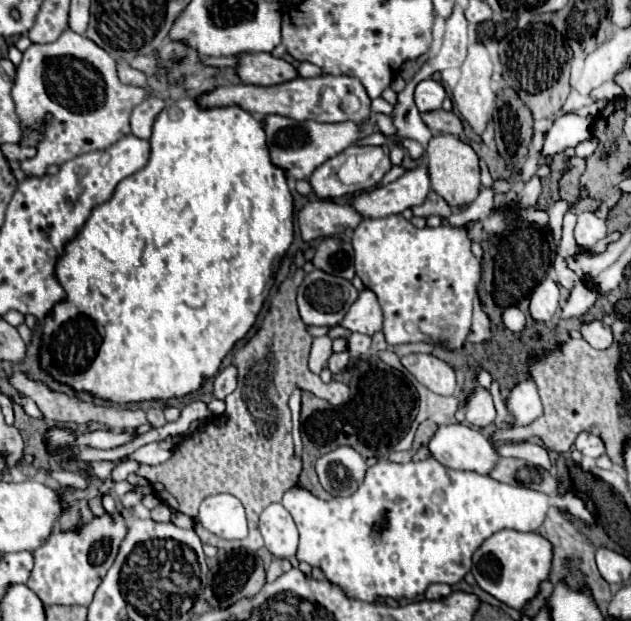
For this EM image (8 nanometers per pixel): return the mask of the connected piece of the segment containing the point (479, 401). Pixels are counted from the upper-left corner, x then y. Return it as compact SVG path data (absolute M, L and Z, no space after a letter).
M476 387L466 403L466 421L478 429L486 429L496 419L492 395L484 387Z

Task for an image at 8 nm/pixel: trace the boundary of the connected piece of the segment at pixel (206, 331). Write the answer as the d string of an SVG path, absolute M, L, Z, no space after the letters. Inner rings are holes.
M182 97L166 105L152 125L152 155L144 169L126 177L114 191L112 199L98 205L78 237L66 245L64 255L56 263L56 277L66 291L66 301L54 307L52 317L44 321L44 349L40 355L42 369L56 381L76 391L90 391L96 397L114 403L140 403L148 399L172 399L196 391L204 379L214 377L222 359L256 323L256 317L274 285L280 253L286 253L294 235L294 199L286 183L286 171L270 159L264 121L252 117L238 105L202 109L198 97Z

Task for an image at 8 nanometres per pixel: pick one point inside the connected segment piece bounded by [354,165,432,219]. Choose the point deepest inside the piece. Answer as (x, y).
(412, 188)

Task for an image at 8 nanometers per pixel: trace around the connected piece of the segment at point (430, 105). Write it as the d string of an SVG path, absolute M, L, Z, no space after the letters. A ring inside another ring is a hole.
M428 79L428 81L418 83L414 97L416 97L418 111L420 113L426 113L426 111L430 113L430 111L442 109L442 103L446 99L446 91L444 91L444 87L438 81Z

